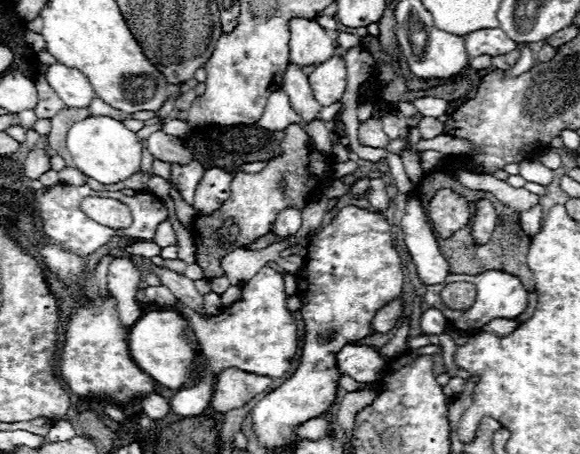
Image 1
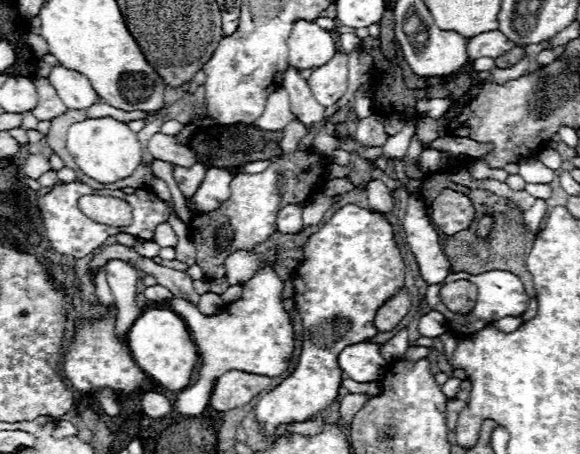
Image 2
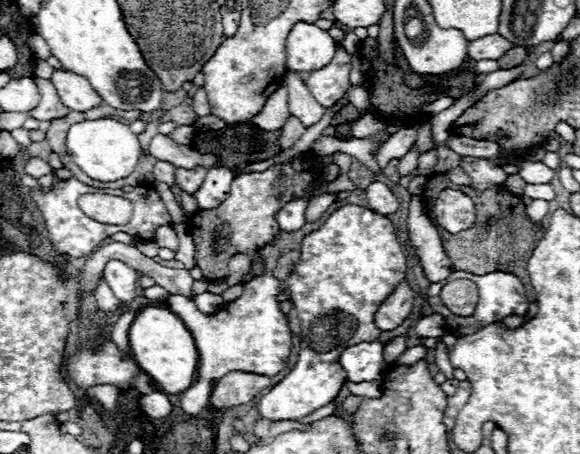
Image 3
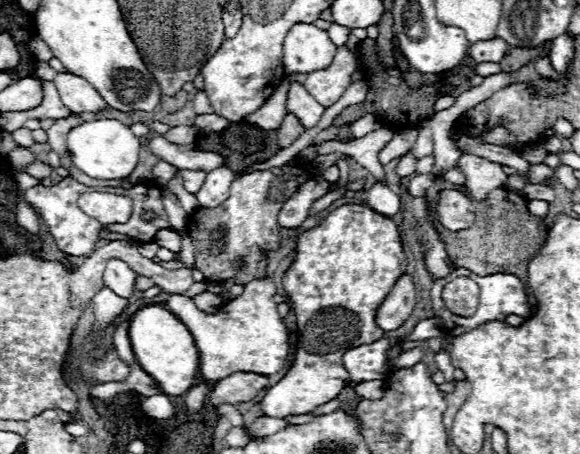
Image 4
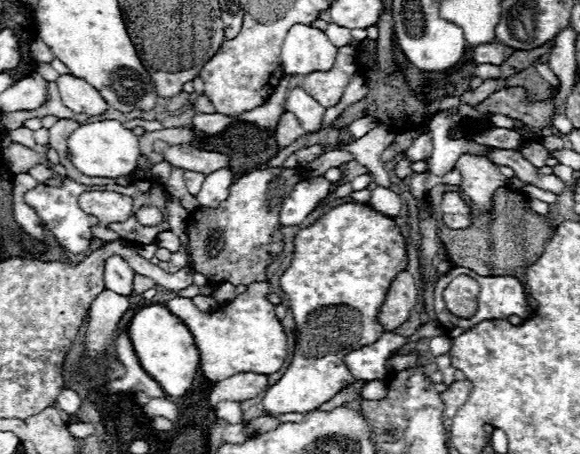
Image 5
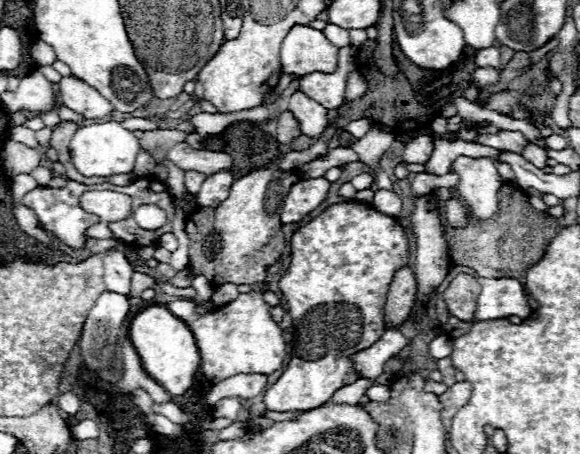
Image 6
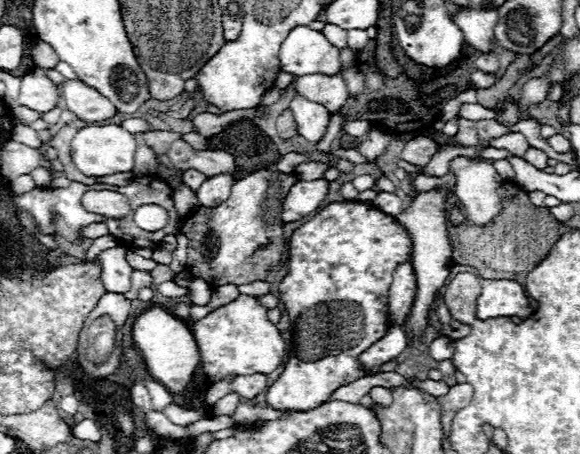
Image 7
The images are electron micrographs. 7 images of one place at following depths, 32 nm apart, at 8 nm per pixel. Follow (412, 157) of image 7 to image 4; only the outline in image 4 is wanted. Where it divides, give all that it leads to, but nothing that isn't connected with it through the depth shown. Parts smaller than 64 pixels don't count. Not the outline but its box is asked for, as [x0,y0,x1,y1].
[410,134,432,158]

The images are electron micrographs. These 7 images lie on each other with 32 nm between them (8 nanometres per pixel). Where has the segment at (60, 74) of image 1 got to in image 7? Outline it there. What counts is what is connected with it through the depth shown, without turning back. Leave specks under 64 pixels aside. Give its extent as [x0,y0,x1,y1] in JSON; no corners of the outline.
[60,80,116,122]

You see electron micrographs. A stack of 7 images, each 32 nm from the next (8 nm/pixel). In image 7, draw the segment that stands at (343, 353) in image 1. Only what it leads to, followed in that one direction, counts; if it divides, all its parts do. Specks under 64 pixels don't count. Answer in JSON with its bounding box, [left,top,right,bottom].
[358,326,408,376]

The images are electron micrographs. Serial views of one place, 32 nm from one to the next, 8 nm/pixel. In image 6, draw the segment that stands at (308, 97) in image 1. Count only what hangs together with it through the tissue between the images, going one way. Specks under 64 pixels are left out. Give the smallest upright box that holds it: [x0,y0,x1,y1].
[288,90,326,136]

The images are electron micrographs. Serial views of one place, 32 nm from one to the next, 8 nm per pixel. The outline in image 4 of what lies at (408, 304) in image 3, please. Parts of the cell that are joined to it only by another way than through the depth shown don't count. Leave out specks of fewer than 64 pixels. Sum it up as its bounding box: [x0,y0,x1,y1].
[376,274,416,330]

